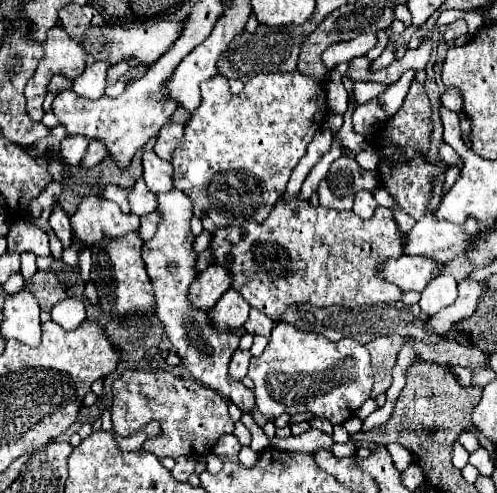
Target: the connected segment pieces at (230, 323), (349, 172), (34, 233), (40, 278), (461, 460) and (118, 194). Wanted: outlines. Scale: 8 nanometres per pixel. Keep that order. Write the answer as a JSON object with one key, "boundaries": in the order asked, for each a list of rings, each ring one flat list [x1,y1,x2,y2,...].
{"boundaries":[[[227,290,209,310,209,324,219,332,225,328,241,328,249,318,249,304,235,290]],[[341,156,329,168,331,180,321,180,319,184,319,204,333,210,351,210,353,198,359,190,377,190,381,182,375,172,369,172,357,164,351,156]],[[25,220,11,224,11,230,7,234,7,244,9,250,17,254,33,252,35,256,51,256,47,234,39,226]],[[39,270,27,284,25,288,37,298,39,308,45,312,51,312,51,308,67,298,67,284,57,280,59,276,49,270]],[[455,442,455,448,453,448,453,466,455,468,465,468,467,460,469,460,469,452,459,442]],[[107,186,105,192,103,192,103,198,117,202,125,214,131,212,131,210,129,210,129,200,127,200,127,196,129,196,129,188,121,188,121,186]]]}

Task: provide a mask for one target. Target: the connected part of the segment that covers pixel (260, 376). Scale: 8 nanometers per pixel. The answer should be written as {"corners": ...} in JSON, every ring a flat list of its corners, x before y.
{"corners":[[289,324,273,326,271,344,259,358,251,358,247,376,255,382,257,408,265,418,309,412,327,418,331,424,343,424,373,388,373,370,365,346,353,338,331,342,323,334,301,332]]}

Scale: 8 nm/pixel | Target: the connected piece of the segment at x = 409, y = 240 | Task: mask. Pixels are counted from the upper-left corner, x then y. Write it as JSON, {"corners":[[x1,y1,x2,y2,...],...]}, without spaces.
{"corners":[[425,214,407,234,403,254,433,258,441,264,455,260,469,242,469,234,477,230,477,222,469,218,465,226,453,226,451,222,437,222,433,214]]}

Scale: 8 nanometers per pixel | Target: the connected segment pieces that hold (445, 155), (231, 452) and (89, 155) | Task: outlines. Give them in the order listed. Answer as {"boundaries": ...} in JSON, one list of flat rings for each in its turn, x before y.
{"boundaries":[[[442,141,439,145,439,155,449,165,458,163,460,170,463,168,462,158,455,152,455,150,453,150,453,148,451,148,444,141]],[[225,434,225,438,219,438,217,446,213,446,213,452,217,456,229,456,229,458,237,456,239,450,241,450,241,444,235,434]],[[91,140,89,146,87,146,87,150,85,150,85,154,83,154,83,158,81,158,81,162,79,162,79,166,81,166,81,168,93,168,93,166,99,164,105,156,107,156,105,146,103,146,99,140]]]}

